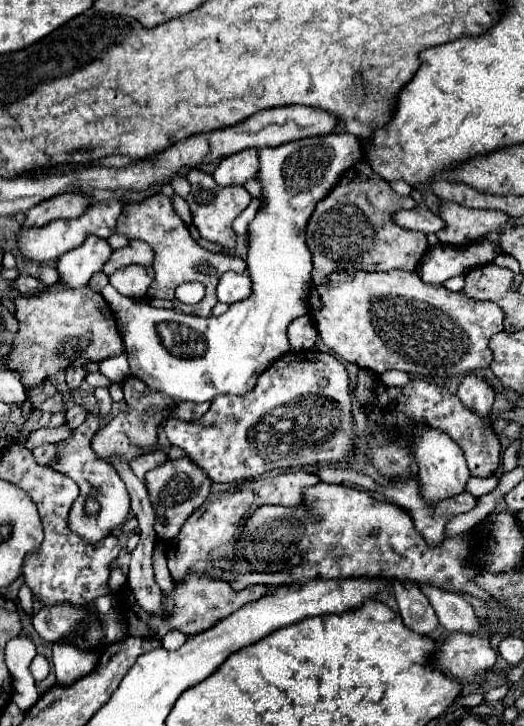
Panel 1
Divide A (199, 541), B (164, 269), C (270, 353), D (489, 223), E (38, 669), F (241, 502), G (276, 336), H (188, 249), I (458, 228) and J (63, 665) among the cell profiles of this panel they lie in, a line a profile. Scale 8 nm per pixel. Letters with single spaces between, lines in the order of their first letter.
A F
B H
C G
D I
E
J

